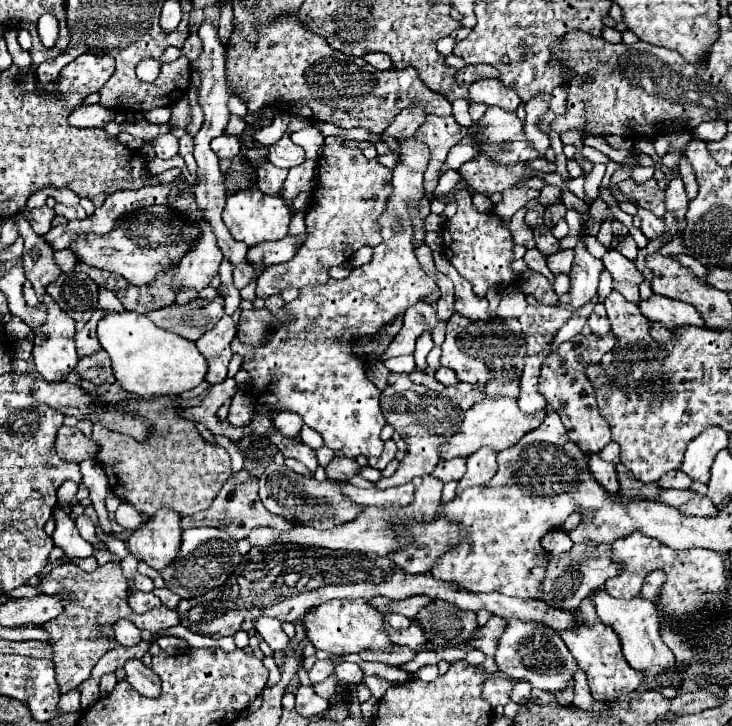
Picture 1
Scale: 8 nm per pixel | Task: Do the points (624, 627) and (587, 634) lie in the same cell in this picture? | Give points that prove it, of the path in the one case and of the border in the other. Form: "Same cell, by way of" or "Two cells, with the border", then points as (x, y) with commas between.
Two cells, with the border (589, 597), (596, 608), (598, 619), (601, 619), (609, 628), (612, 628), (619, 637), (625, 660), (628, 660), (628, 663), (632, 666)

